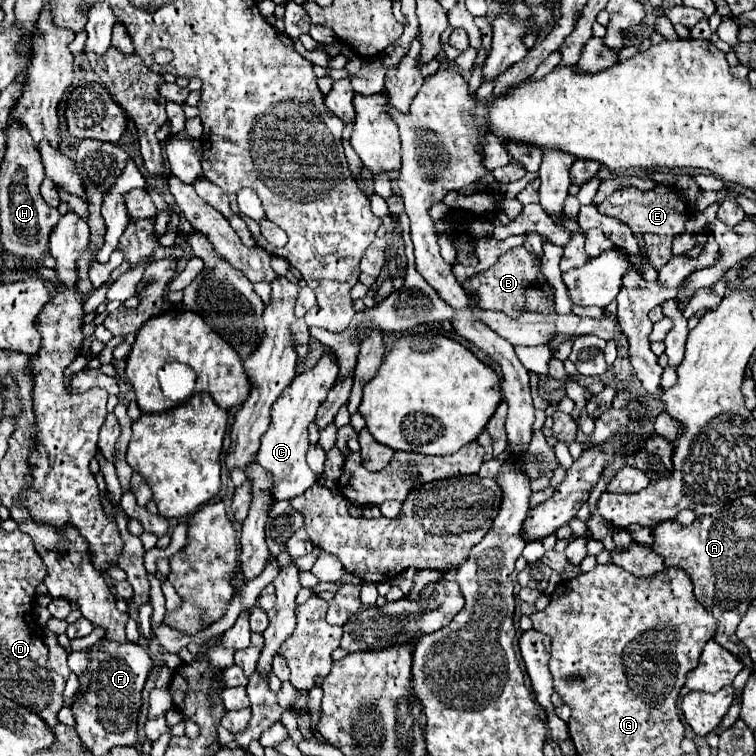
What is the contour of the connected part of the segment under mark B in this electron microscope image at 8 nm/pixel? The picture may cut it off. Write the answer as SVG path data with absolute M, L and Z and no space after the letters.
M515 246L509 252L501 254L499 260L485 272L469 276L461 286L467 294L477 294L479 300L473 304L481 310L505 312L505 314L521 314L521 312L541 312L555 314L555 302L545 296L541 286L545 284L545 276L541 272L541 256L533 260L531 252L523 246Z

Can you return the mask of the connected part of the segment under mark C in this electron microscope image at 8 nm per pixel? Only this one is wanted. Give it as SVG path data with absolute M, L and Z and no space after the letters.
M325 354L317 368L311 368L305 374L299 374L293 384L281 394L277 404L271 408L271 424L267 432L261 436L261 446L257 452L257 462L271 474L273 486L271 486L271 500L291 500L295 496L301 496L309 486L315 484L315 472L307 466L305 454L307 454L307 426L315 420L315 412L325 402L325 396L329 388L335 384L339 376L337 364Z

